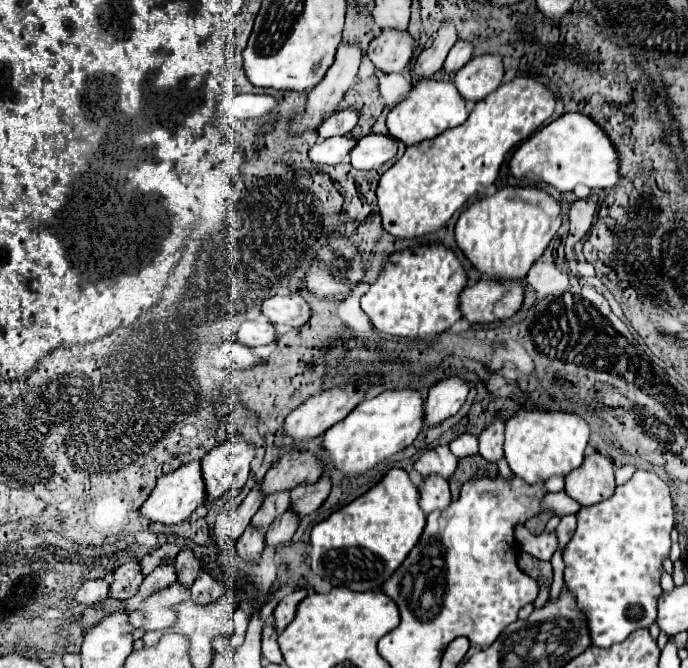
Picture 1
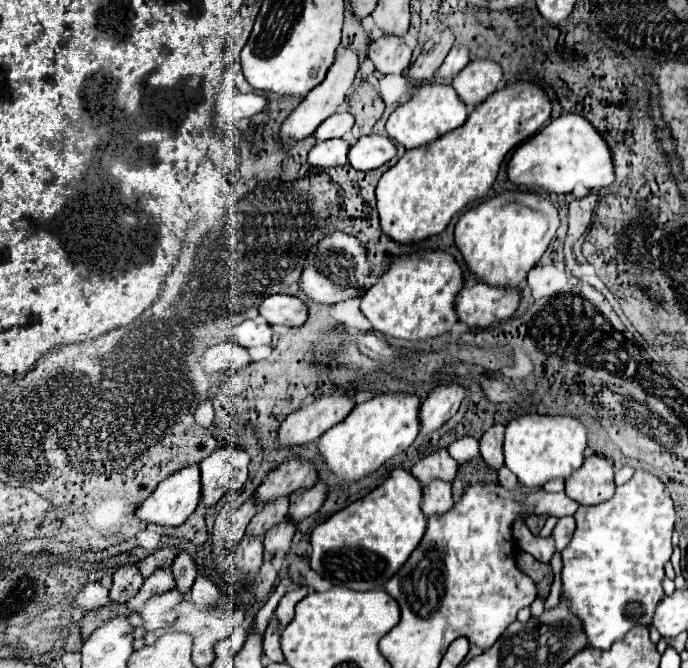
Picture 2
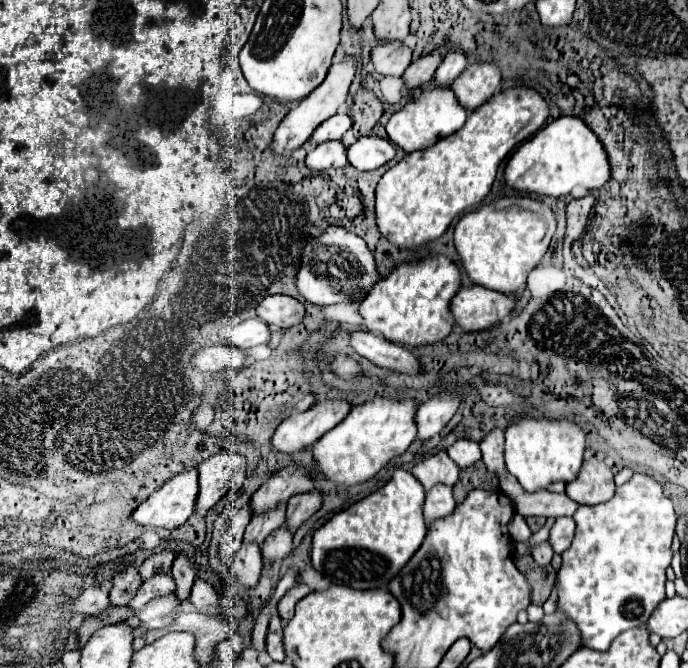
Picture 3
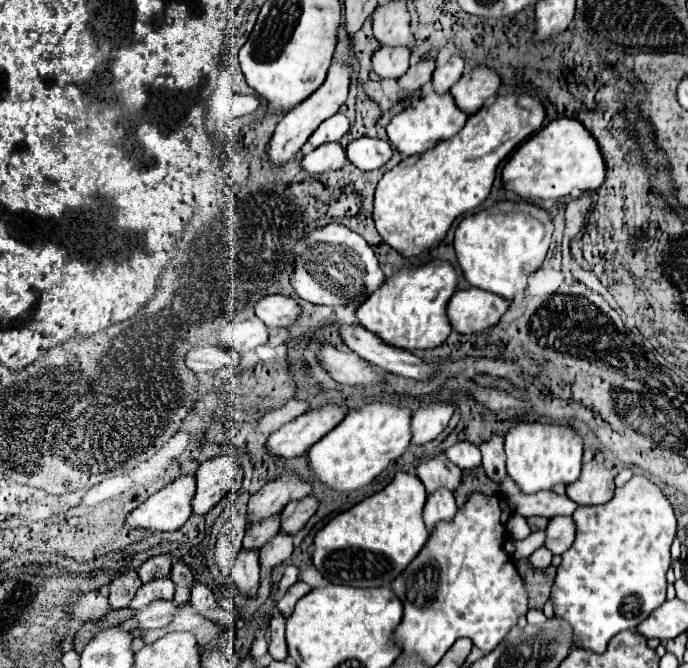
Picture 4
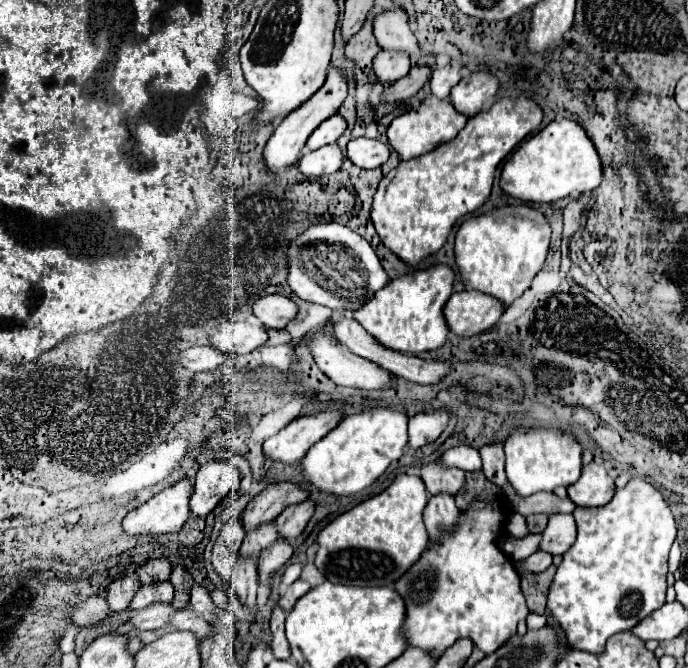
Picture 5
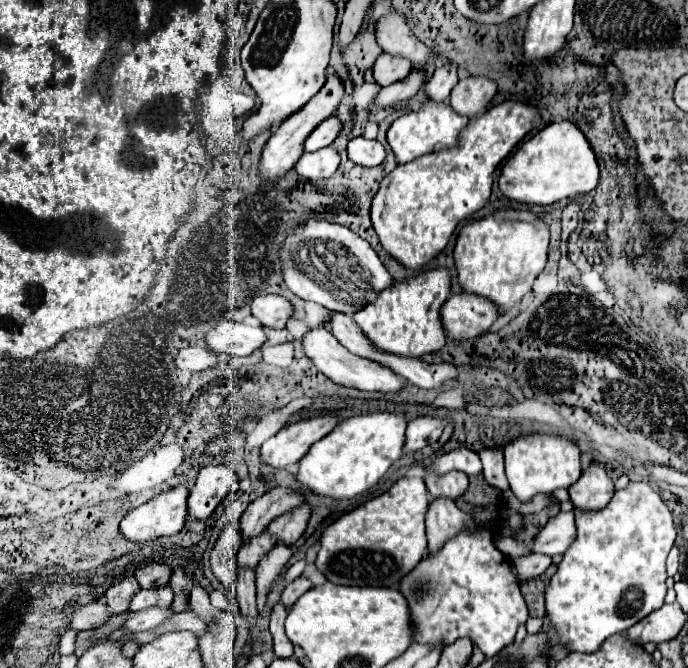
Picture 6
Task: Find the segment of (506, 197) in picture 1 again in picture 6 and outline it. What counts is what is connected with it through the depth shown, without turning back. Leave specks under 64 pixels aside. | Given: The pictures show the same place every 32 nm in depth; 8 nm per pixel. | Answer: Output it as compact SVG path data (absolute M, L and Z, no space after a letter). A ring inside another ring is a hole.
M496 214L488 216L482 220L468 222L456 240L454 248L454 264L458 270L458 284L464 292L482 296L490 300L496 308L498 314L506 314L512 310L528 292L532 292L534 280L544 272L548 260L548 228L540 220L512 220L506 218L506 214Z

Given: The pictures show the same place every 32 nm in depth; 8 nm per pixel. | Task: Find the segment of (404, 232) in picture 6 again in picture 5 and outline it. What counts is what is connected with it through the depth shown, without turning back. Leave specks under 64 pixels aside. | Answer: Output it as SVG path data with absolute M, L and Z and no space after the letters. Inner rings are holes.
M502 98L490 110L470 118L448 148L400 162L380 180L372 204L372 222L382 244L412 268L436 254L446 244L454 224L488 200L498 164L540 122L542 110L532 100Z

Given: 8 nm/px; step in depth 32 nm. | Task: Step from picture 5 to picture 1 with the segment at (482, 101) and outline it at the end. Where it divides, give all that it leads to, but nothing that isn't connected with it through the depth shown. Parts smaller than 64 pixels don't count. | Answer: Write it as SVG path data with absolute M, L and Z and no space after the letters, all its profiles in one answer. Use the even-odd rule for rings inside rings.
M476 56L454 76L454 86L466 102L480 102L502 84L504 68L500 56Z

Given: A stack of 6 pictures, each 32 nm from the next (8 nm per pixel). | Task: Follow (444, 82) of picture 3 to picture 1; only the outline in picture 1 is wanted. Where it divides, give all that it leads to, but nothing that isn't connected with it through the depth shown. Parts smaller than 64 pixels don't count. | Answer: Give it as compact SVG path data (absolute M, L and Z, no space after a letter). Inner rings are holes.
M456 42L456 44L452 46L452 50L450 50L444 66L442 66L442 72L444 72L446 76L452 76L452 74L456 74L462 66L466 66L466 64L470 62L470 58L472 58L472 46L470 46L468 42Z

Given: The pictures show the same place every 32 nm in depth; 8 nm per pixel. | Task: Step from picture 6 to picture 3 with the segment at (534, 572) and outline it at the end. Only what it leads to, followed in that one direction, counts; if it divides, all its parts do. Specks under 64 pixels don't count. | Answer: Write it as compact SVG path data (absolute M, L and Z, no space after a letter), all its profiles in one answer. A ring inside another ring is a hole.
M542 542L542 544L534 546L530 554L532 554L532 558L534 558L534 562L536 562L538 566L548 566L554 552L548 548L548 542Z

